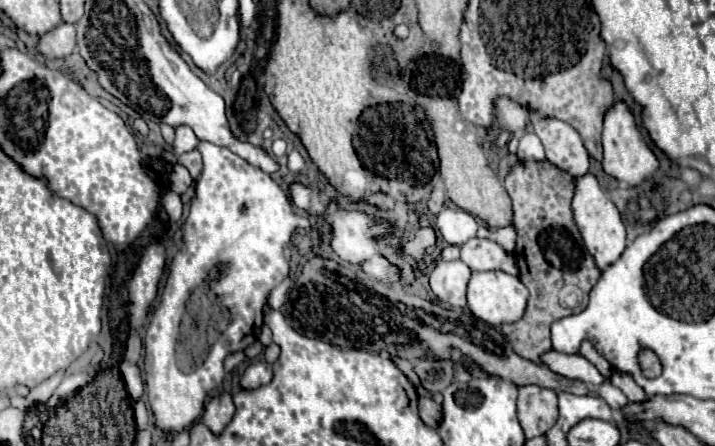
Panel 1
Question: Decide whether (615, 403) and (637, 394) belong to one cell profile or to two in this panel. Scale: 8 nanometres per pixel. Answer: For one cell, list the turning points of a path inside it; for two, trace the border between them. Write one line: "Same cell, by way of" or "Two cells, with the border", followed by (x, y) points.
Two cells, with the border (610, 378), (612, 384), (615, 387), (621, 389), (621, 391), (623, 391), (623, 393), (627, 396), (628, 401)

